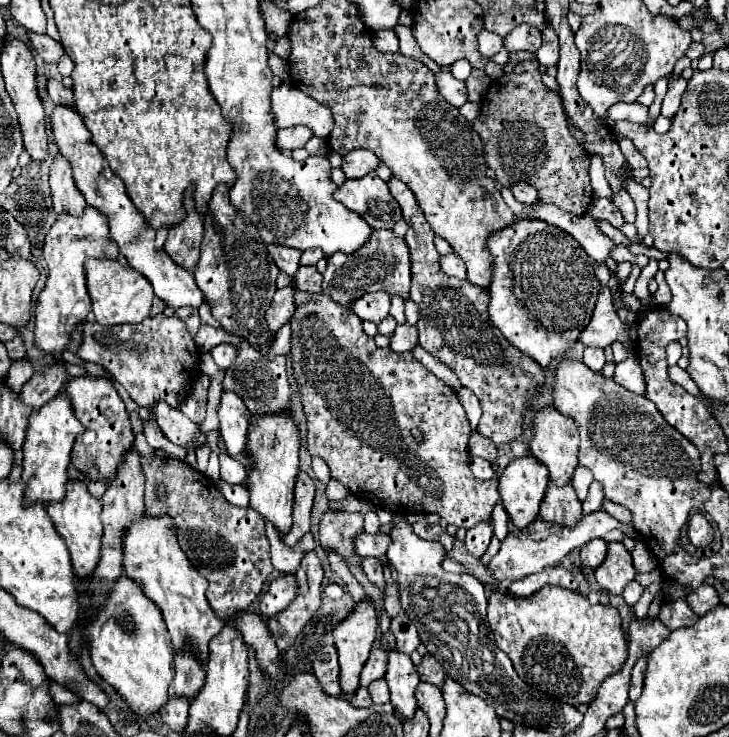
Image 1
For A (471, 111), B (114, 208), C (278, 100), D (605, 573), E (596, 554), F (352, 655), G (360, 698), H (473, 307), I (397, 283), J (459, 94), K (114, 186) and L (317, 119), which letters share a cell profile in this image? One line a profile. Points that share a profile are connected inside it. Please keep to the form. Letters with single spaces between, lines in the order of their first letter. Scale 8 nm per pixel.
A
B K
C L
D
E
F
G
H
I
J

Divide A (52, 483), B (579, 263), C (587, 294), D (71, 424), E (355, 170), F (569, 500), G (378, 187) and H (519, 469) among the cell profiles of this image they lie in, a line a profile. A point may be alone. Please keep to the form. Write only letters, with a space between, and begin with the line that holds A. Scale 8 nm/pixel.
A D
B C
E
F
G
H

